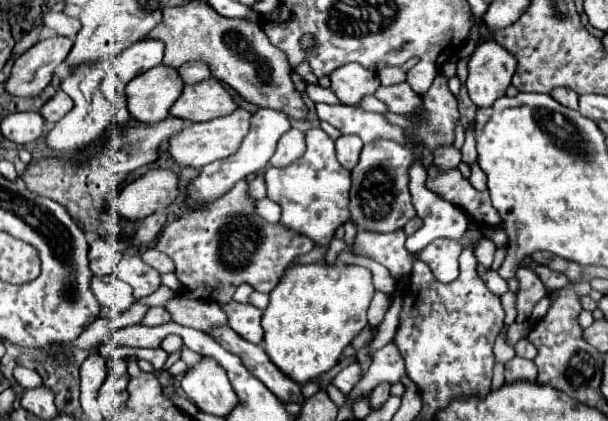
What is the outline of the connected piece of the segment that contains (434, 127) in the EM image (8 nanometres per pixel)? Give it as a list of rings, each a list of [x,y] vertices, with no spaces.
[[[439,74],[429,92],[423,94],[421,114],[427,118],[427,122],[421,126],[415,126],[405,116],[393,112],[387,112],[385,118],[401,128],[411,128],[427,144],[429,150],[433,150],[439,144],[453,142],[453,122],[459,118],[459,110],[457,100],[447,88],[447,78],[443,74]]]

